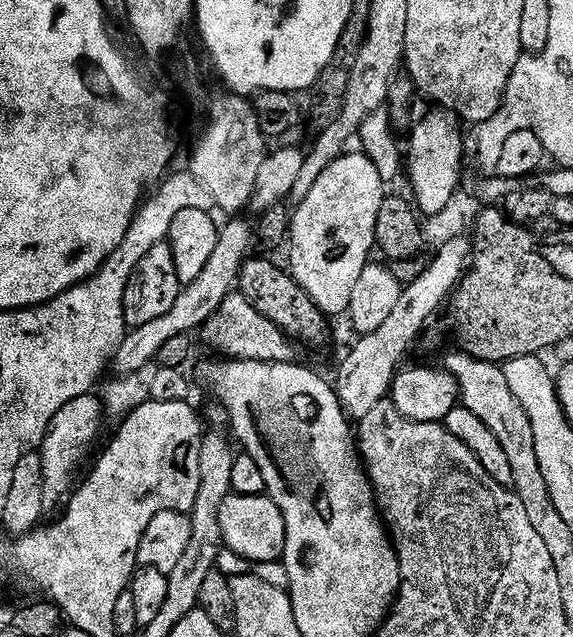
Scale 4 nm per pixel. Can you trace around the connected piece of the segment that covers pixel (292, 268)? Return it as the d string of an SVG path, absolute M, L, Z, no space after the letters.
M343 154L321 171L313 191L294 206L289 230L289 272L325 315L346 314L353 283L357 283L361 271L369 264L367 256L371 249L373 253L375 224L385 196L383 188L383 177L367 154Z

